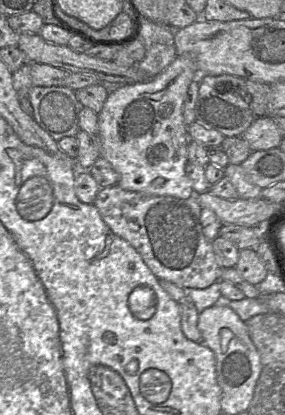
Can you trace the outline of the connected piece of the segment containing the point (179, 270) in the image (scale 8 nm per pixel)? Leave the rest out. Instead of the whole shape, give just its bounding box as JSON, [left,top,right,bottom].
[94,185,223,289]

